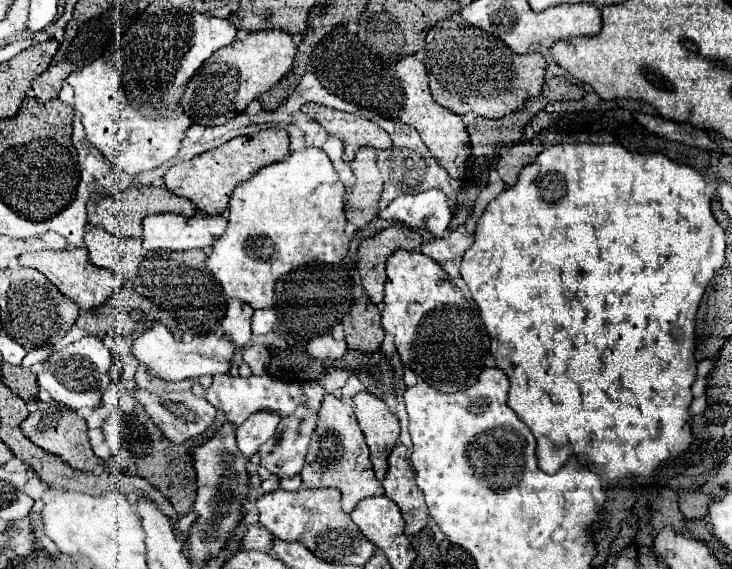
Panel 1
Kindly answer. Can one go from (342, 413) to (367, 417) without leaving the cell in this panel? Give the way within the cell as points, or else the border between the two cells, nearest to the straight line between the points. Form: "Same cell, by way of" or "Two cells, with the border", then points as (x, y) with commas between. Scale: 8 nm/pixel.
Two cells, with the border (351, 401), (352, 405), (354, 405), (357, 422), (363, 431), (370, 450), (370, 461), (373, 465), (375, 476), (381, 483)

